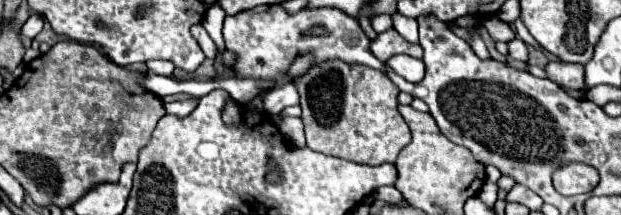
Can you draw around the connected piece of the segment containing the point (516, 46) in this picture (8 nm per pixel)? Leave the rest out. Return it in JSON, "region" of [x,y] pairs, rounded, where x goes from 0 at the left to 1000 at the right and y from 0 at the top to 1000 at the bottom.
{"region":[[[834,172],[818,191],[818,256],[834,274],[834,284],[847,284],[850,274],[850,228],[847,228],[847,200],[837,191]]]}

